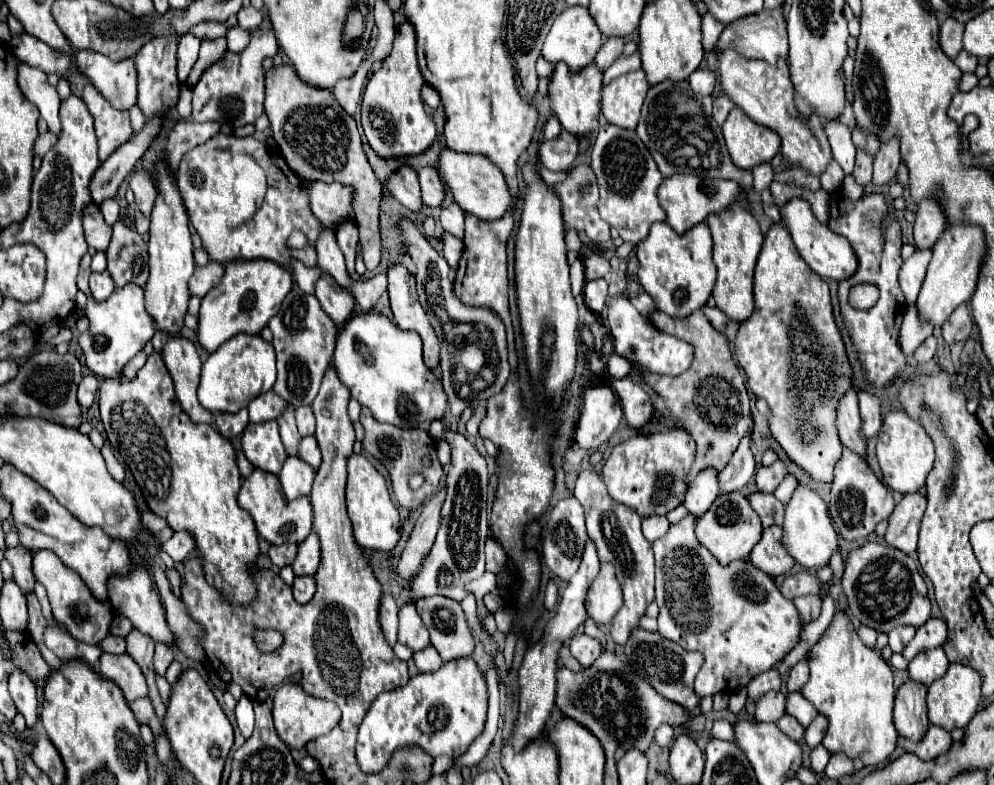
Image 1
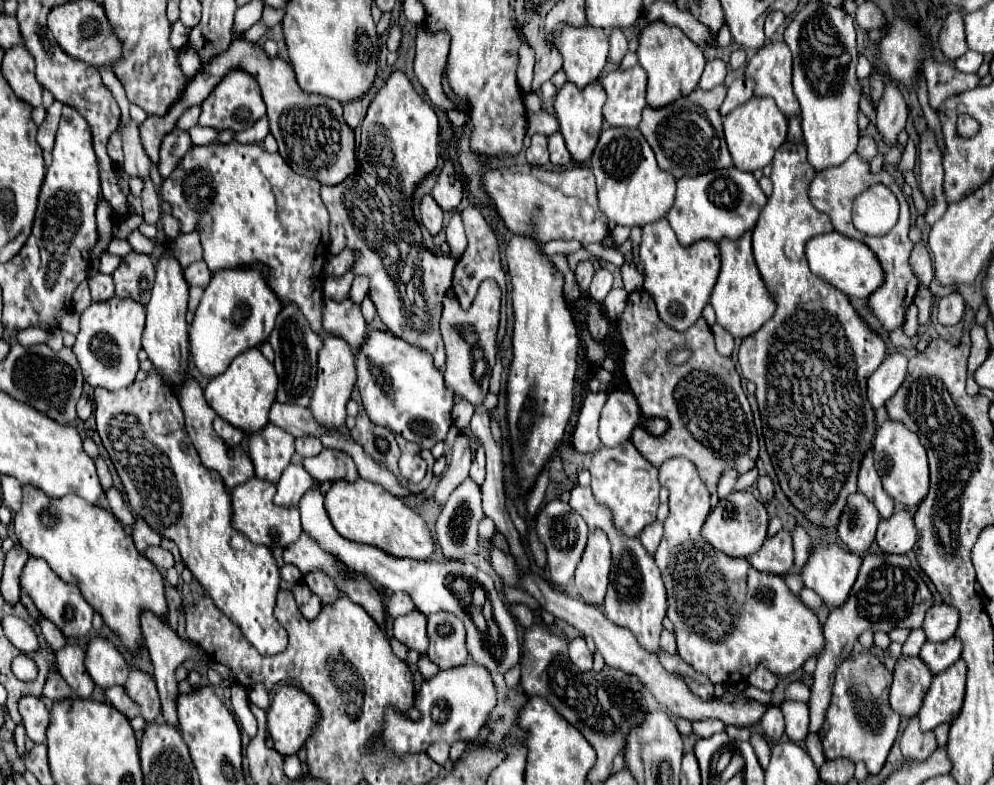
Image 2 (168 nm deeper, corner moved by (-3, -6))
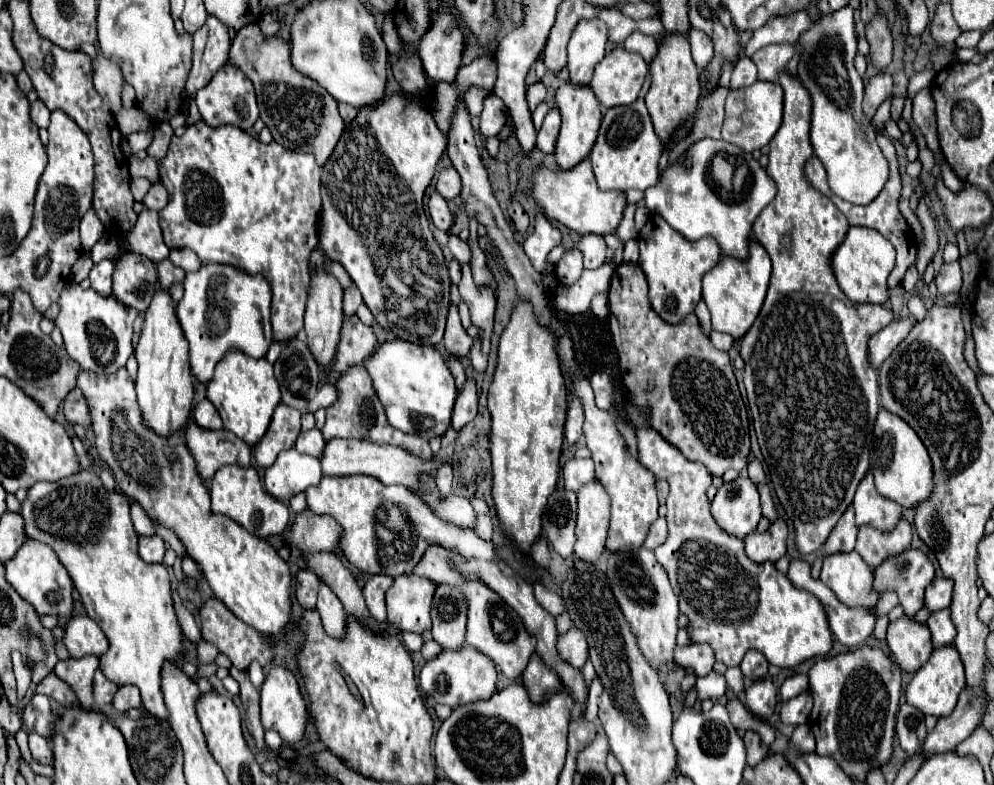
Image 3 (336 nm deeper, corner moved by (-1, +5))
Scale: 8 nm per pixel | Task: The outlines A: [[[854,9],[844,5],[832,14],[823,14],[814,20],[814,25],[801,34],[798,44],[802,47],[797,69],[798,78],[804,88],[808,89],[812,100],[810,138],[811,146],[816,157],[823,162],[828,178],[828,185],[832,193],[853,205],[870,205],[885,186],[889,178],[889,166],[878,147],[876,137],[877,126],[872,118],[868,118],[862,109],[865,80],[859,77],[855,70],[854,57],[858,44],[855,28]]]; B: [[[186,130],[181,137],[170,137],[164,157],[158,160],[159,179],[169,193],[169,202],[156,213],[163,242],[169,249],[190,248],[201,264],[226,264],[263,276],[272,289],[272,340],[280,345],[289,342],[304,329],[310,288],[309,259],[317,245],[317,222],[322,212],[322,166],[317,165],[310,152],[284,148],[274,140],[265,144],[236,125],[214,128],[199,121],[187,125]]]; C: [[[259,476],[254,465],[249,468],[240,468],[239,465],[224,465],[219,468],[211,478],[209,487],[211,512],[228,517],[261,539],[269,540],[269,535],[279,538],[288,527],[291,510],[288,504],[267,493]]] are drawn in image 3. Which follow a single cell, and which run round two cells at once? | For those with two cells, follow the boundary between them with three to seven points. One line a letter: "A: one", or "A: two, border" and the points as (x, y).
A: one
B: one
C: one

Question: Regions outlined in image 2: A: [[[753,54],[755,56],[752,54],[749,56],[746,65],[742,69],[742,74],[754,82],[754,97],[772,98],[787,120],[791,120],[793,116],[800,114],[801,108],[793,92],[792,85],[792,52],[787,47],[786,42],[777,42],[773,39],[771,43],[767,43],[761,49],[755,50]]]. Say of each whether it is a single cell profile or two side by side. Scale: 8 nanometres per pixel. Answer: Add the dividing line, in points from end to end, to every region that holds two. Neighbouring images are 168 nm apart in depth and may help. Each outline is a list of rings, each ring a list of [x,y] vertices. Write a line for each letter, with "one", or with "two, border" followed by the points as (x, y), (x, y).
A: one

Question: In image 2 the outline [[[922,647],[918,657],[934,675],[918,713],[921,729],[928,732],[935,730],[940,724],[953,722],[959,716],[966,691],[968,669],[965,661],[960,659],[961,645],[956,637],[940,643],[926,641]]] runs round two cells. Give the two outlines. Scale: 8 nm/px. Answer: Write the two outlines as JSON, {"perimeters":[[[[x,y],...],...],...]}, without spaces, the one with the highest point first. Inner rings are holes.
{"perimeters":[[[[956,637],[949,638],[949,640],[940,643],[926,641],[922,647],[918,657],[929,667],[931,674],[934,676],[946,672],[946,670],[953,666],[955,661],[960,660],[961,645],[959,645],[959,641]]],[[[960,659],[946,672],[934,676],[918,713],[923,731],[933,731],[940,724],[951,723],[959,716],[966,691],[967,674],[966,663]]]]}

